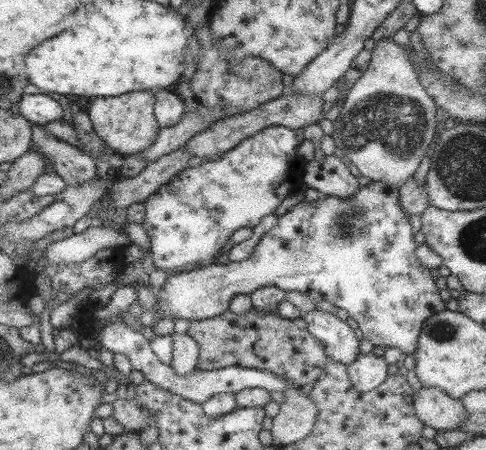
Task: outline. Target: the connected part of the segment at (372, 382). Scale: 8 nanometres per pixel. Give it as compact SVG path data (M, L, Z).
M374 353L359 354L358 359L348 367L353 387L358 392L378 388L388 376L388 366L381 356Z

